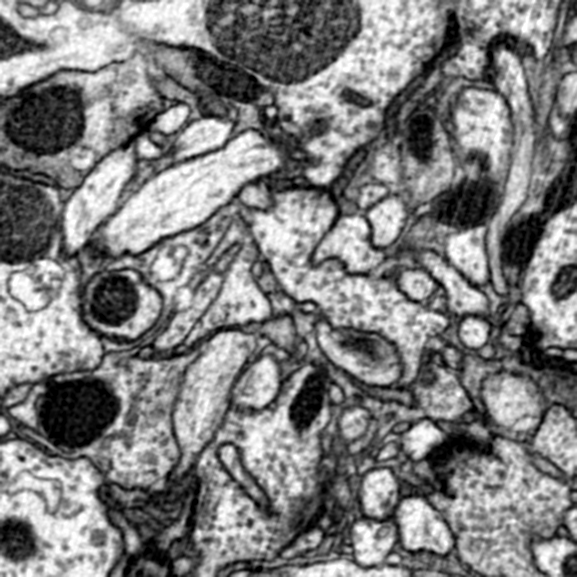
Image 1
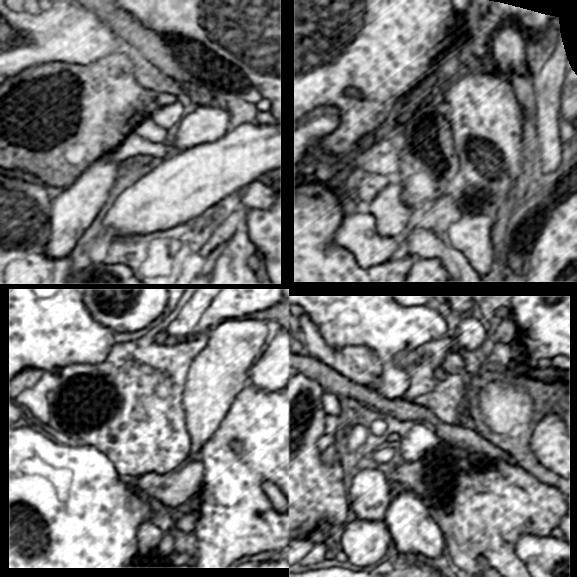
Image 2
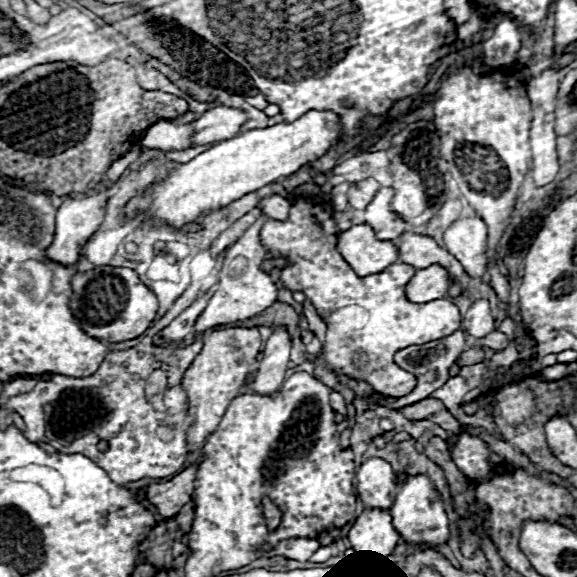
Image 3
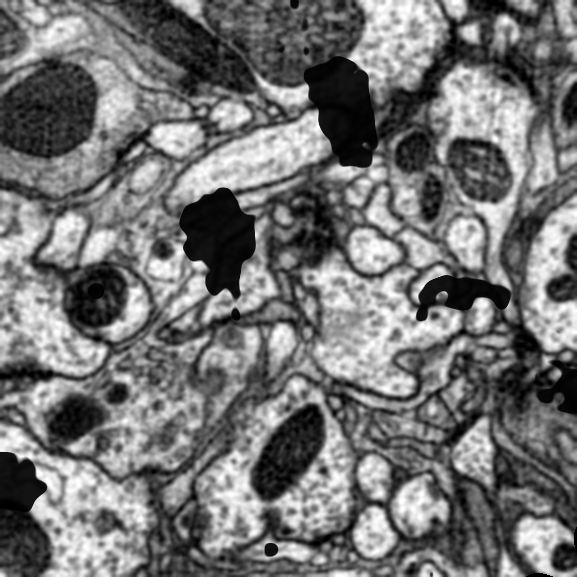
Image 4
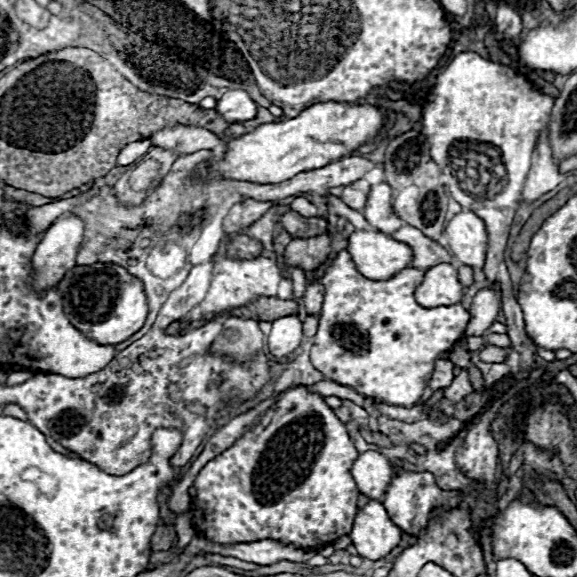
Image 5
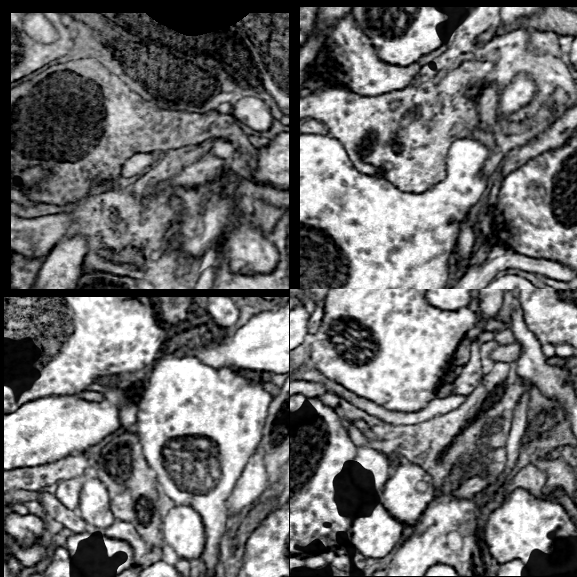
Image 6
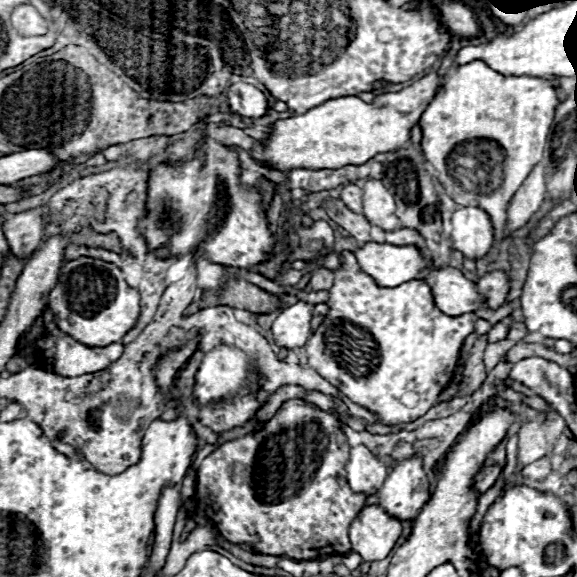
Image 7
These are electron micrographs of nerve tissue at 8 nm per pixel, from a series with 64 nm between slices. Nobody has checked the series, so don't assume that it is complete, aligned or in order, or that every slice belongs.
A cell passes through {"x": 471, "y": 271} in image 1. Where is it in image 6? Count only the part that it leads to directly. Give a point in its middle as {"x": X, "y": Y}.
{"x": 184, "y": 528}

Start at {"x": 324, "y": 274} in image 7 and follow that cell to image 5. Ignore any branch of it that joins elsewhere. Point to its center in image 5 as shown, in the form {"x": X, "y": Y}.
{"x": 314, "y": 297}

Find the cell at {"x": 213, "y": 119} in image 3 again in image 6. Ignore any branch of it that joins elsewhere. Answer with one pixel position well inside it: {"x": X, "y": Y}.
{"x": 252, "y": 111}

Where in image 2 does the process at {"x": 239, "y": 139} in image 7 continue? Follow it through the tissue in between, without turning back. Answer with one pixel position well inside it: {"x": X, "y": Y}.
{"x": 149, "y": 131}

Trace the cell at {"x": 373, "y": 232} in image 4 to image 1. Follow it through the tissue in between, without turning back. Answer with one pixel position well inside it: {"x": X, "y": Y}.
{"x": 350, "y": 241}

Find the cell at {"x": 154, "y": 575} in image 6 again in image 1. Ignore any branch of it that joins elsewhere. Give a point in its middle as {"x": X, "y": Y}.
{"x": 418, "y": 285}

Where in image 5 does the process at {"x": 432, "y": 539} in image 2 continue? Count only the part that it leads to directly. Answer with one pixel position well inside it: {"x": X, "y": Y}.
{"x": 413, "y": 495}

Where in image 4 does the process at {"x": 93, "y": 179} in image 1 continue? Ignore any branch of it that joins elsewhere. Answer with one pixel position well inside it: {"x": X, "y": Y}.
{"x": 69, "y": 231}

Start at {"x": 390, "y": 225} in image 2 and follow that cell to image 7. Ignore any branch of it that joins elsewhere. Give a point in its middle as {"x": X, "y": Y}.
{"x": 379, "y": 206}

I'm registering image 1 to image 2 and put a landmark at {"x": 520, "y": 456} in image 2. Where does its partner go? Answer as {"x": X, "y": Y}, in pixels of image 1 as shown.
{"x": 527, "y": 449}

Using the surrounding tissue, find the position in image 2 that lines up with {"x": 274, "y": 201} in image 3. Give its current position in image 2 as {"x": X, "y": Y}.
{"x": 266, "y": 196}

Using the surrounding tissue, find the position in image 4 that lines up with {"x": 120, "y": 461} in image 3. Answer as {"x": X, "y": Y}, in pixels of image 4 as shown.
{"x": 120, "y": 461}

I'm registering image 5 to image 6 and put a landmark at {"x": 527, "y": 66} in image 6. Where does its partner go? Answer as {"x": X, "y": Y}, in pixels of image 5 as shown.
{"x": 227, "y": 348}

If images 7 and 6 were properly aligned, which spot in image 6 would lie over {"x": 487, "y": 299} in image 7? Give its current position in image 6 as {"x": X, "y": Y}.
{"x": 488, "y": 298}

